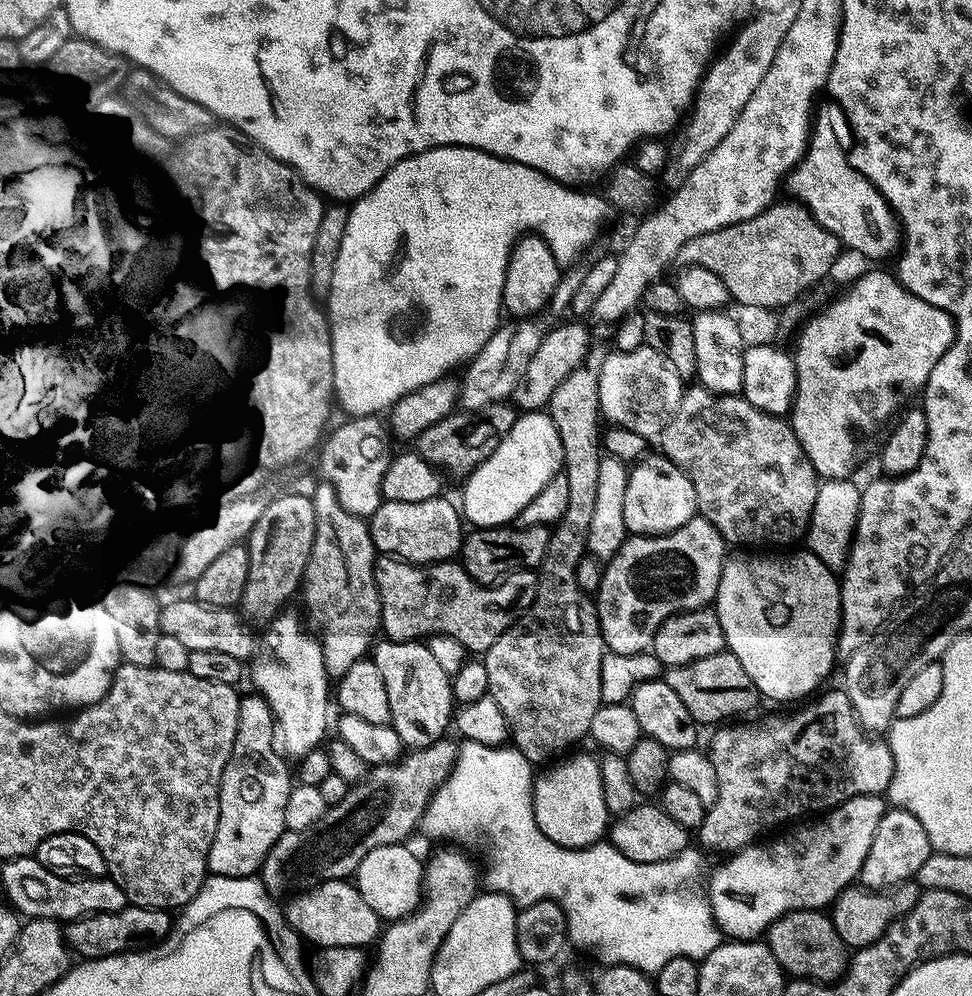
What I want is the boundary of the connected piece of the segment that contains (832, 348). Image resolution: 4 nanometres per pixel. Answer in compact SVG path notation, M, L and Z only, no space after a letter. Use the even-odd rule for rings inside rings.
M891 271L862 273L849 286L848 292L842 293L833 304L826 305L821 312L815 312L813 311L803 321L802 327L798 332L800 337L796 340L796 348L794 347L796 397L792 403L790 423L794 434L798 438L798 442L802 446L802 450L806 454L806 458L810 458L816 475L824 480L846 480L853 475L852 471L856 468L856 455L860 452L856 439L859 436L866 435L867 432L878 431L888 419L890 419L889 421L893 419L892 412L897 411L896 413L899 413L909 403L907 400L915 392L917 395L923 389L925 382L930 378L930 370L934 370L934 366L938 366L938 358L942 358L942 354L946 354L946 350L951 346L952 341L956 339L956 324L952 321L948 312L944 312L938 306L930 306L930 302L922 302L922 298L907 292Z

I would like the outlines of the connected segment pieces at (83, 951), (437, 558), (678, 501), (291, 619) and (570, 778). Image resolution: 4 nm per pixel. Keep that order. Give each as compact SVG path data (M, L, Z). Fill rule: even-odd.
M129 906L117 912L99 912L93 916L83 916L80 920L70 920L63 925L64 940L77 957L97 960L103 956L113 956L123 952L148 950L159 945L174 927L174 920L163 908L138 908Z
M437 498L426 502L394 502L385 500L370 518L370 527L377 549L385 556L407 560L409 564L442 564L461 551L466 539L459 507Z
M662 454L645 455L631 465L626 482L626 503L622 518L626 518L629 533L634 536L663 536L690 522L698 512L694 482L670 458Z
M281 611L273 617L267 623L264 634L261 633L254 671L249 673L248 682L271 706L278 730L282 732L283 751L289 757L303 758L327 737L332 707L332 678L325 666L324 648L319 639L306 631L296 613L288 611Z
M573 754L563 757L556 762L558 764L553 763L550 766L553 766L552 768L533 781L532 805L535 824L552 842L567 848L587 848L594 843L599 843L605 837L610 826L610 814L606 810L605 798L602 795L599 759L590 754Z

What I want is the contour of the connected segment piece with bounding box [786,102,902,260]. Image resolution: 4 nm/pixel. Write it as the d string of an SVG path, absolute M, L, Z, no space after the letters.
M835 102L827 103L821 103L814 113L808 148L804 159L787 175L786 192L788 188L792 195L789 197L802 202L823 228L840 239L845 249L853 248L872 260L891 257L902 244L900 221L884 195L848 161L848 152L836 136L851 137L852 128L840 107Z

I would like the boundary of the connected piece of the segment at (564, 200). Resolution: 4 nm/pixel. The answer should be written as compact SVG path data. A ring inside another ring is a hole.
M459 144L415 152L393 166L365 196L360 197L348 208L348 224L344 227L344 236L340 239L339 249L334 257L336 277L332 280L332 304L336 307L336 320L334 316L332 349L336 399L339 407L344 407L349 417L384 414L406 394L417 392L422 386L455 373L457 371L455 368L459 364L467 365L472 357L479 354L482 346L486 346L488 339L496 333L496 329L502 323L504 279L508 260L512 257L512 249L515 248L517 240L529 234L541 236L561 266L572 266L575 265L572 263L579 258L580 252L586 251L588 243L599 234L604 219L610 214L613 215L612 205L601 193L599 196L596 192L588 191L592 190L559 184L545 172L539 172L513 160L504 160L500 156L477 148L462 148Z

